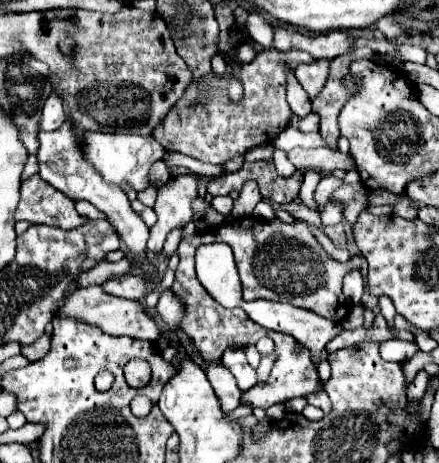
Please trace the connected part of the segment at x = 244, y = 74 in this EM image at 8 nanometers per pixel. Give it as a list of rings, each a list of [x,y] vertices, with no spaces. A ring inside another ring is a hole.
[[[262,50],[254,62],[242,64],[238,72],[226,70],[226,76],[222,78],[208,76],[200,82],[194,82],[186,90],[182,102],[176,104],[176,110],[172,110],[172,114],[166,118],[164,126],[156,130],[154,138],[166,150],[174,150],[210,164],[232,160],[258,144],[272,144],[276,134],[286,128],[292,116],[292,110],[286,102],[284,62],[290,64],[290,68],[296,68],[300,62],[312,62],[312,56],[300,50]],[[228,76],[236,76],[244,86],[244,100],[240,104],[230,104],[226,98]]]

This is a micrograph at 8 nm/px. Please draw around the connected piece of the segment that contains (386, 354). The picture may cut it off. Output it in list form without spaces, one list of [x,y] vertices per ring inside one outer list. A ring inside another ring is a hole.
[[[390,339],[380,344],[380,354],[385,361],[404,362],[419,351],[415,342]]]

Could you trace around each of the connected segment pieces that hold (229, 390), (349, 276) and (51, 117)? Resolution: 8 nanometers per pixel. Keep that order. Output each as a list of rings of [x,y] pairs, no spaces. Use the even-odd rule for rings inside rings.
[[[222,362],[208,364],[204,372],[206,372],[208,380],[212,382],[212,388],[214,388],[216,396],[224,404],[224,410],[232,412],[240,404],[240,398],[242,398],[242,390],[238,388],[232,372]]]
[[[348,270],[344,276],[344,296],[350,302],[360,302],[364,294],[364,278],[360,270]]]
[[[52,92],[52,94],[48,96],[48,100],[46,100],[46,104],[44,104],[38,130],[40,130],[40,132],[52,132],[52,130],[56,130],[58,126],[62,126],[66,120],[68,120],[68,114],[64,112],[60,98]]]

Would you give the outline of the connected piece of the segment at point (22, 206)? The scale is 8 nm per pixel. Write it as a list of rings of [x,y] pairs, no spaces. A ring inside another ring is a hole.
[[[28,178],[22,182],[20,202],[16,206],[14,218],[26,220],[30,224],[48,224],[62,230],[82,226],[86,220],[76,212],[72,198],[54,186],[48,186],[48,182],[42,178]]]

